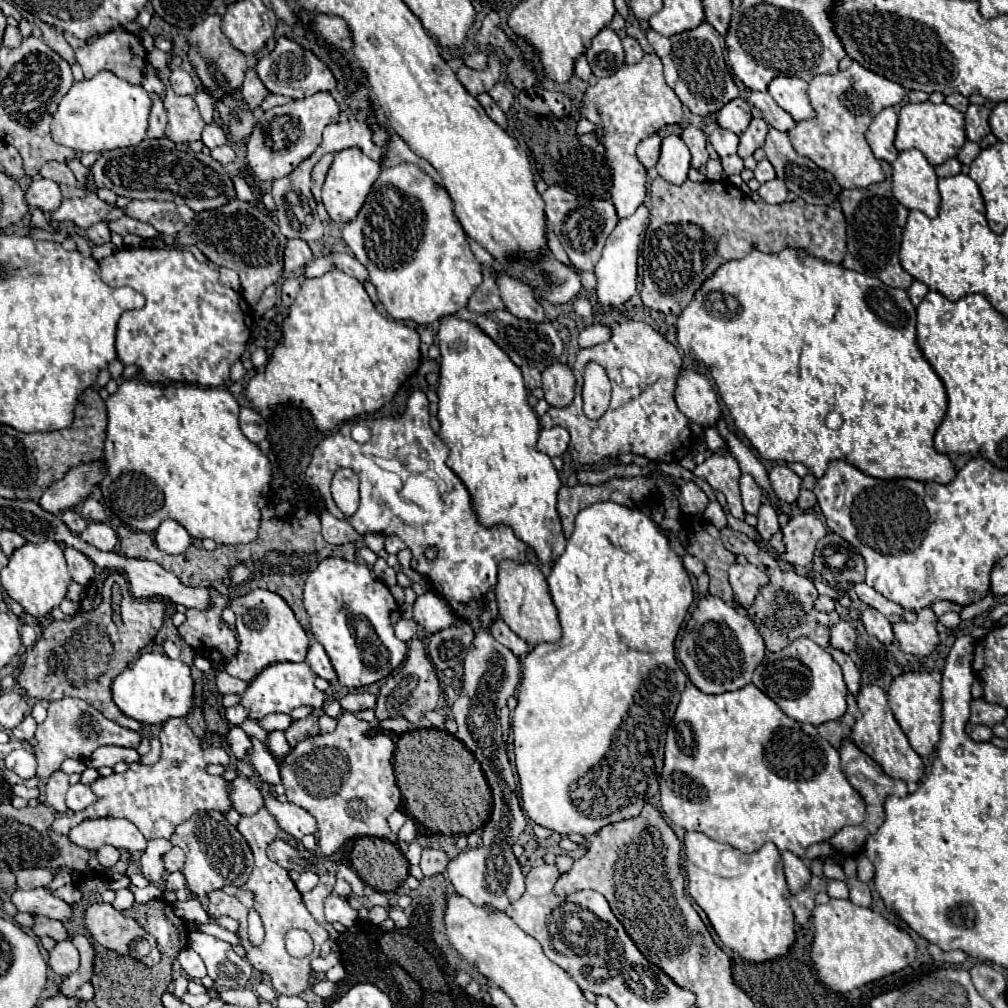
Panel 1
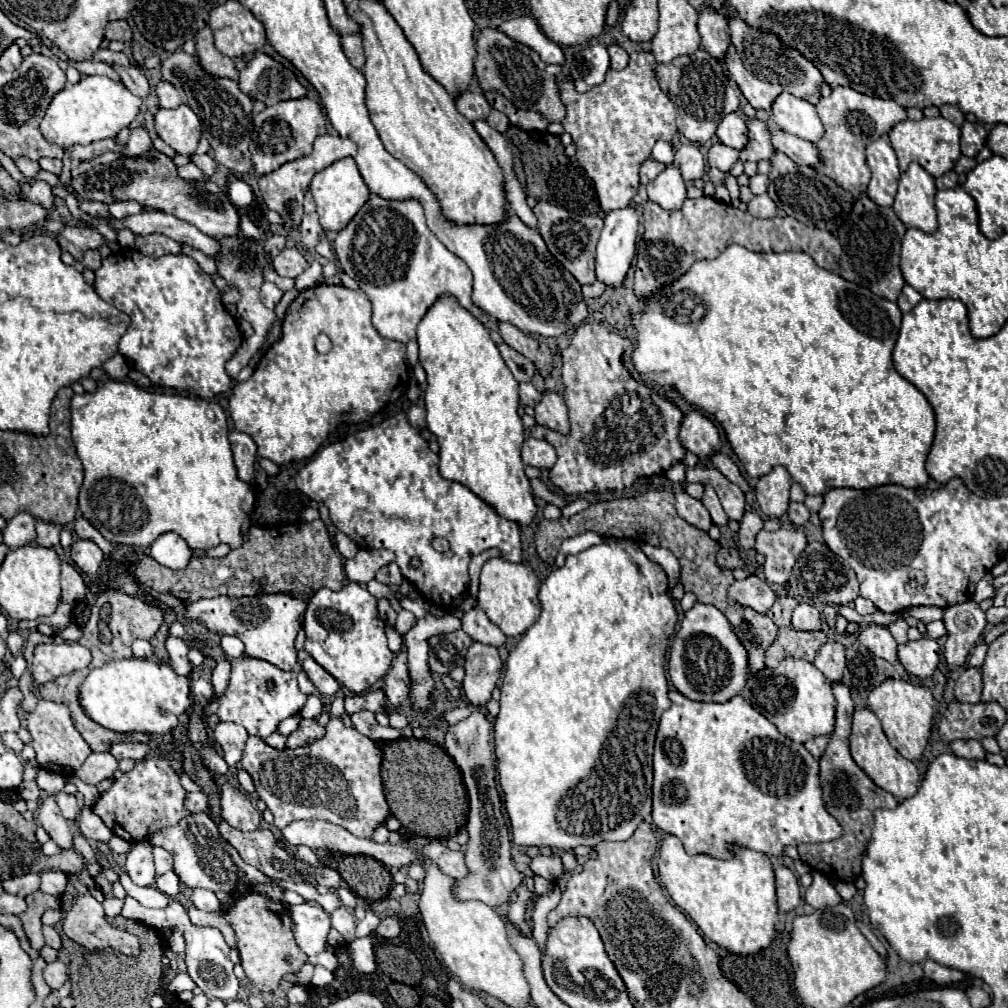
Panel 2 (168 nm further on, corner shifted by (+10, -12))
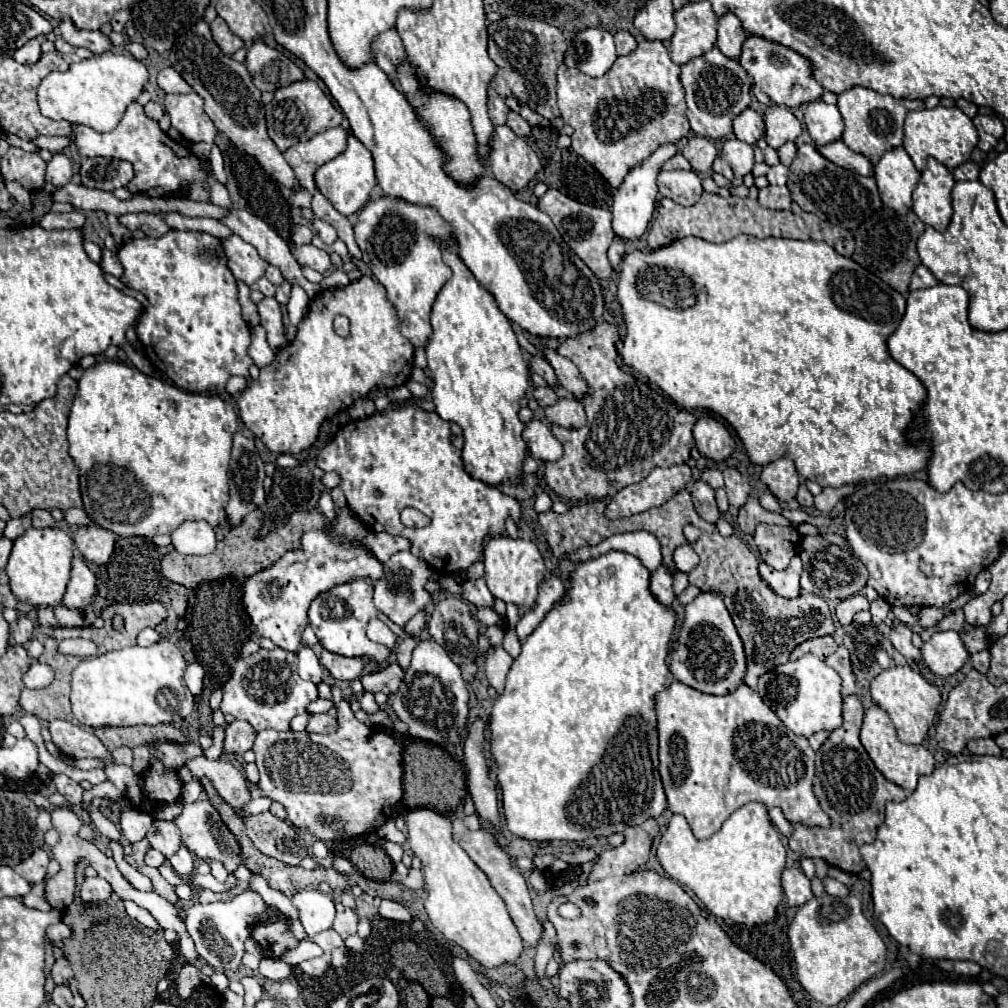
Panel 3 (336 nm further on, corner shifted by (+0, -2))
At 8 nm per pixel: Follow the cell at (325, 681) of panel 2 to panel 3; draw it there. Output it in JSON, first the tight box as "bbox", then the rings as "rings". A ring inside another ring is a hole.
{"bbox":[320,650,364,682],"rings":[[[322,650],[320,664],[332,674],[332,678],[348,680],[348,682],[356,680],[362,674],[362,668],[364,668],[364,660],[362,658],[346,658],[346,656],[332,654],[328,650]]]}

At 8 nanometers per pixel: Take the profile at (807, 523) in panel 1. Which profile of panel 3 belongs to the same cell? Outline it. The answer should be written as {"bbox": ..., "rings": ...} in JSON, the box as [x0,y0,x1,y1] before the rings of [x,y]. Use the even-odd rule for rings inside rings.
{"bbox":[754,524,802,570],"rings":[[[758,524],[754,542],[766,564],[776,570],[786,570],[790,560],[800,552],[802,536],[792,526]]]}

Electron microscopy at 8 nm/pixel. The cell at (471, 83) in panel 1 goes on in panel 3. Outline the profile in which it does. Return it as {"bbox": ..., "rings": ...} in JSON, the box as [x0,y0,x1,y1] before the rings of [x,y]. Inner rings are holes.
{"bbox":[488,90,508,124],"rings":[[[494,90],[488,92],[488,114],[490,114],[490,120],[494,124],[504,124],[506,122],[508,106],[504,104],[504,98],[500,94],[496,94]]]}

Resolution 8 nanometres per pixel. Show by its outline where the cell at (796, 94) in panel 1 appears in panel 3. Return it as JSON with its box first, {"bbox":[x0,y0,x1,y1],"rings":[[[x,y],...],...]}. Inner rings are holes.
{"bbox":[804,100,844,144],"rings":[[[812,100],[804,110],[804,124],[816,144],[826,144],[840,140],[844,122],[836,104],[826,104],[824,100]]]}

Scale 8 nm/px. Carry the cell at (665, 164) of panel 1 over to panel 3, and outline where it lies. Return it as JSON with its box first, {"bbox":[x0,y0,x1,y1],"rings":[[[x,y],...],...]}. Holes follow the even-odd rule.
{"bbox":[658,170,702,206],"rings":[[[670,170],[658,174],[658,190],[664,198],[692,206],[702,194],[702,184],[694,170]]]}

